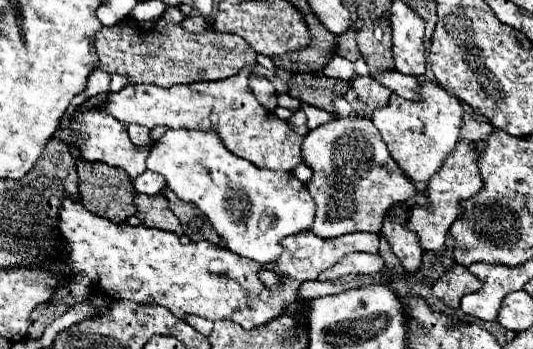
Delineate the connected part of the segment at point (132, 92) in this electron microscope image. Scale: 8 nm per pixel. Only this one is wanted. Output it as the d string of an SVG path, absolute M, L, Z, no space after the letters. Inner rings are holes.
M263 65L243 67L239 75L227 77L223 81L201 81L191 85L173 85L171 89L163 89L157 85L127 85L119 93L109 93L105 103L99 103L99 111L107 111L107 115L119 119L121 123L139 123L149 129L157 125L167 125L171 129L207 129L213 127L223 145L247 159L253 161L257 167L277 169L277 171L293 171L301 157L301 143L303 137L291 131L287 121L275 117L271 111L259 105L255 95L249 87L251 71L263 77L275 77L277 69L265 69ZM211 121L211 125L209 125Z

